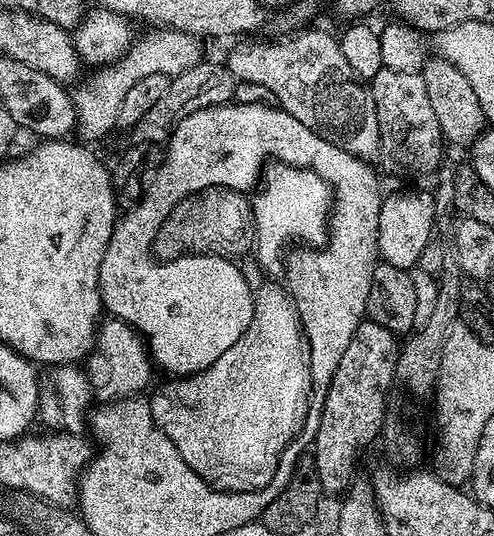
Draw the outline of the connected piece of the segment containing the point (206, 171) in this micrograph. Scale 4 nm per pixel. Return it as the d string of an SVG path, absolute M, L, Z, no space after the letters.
M229 103L226 105L213 105L202 109L196 109L192 113L185 114L181 118L179 124L176 125L175 129L172 130L172 134L169 137L166 148L168 151L166 157L159 167L158 171L154 175L154 179L150 185L143 190L141 197L133 204L129 209L130 211L124 212L117 218L115 227L112 228L110 243L107 244L106 254L102 257L102 262L99 263L99 291L100 291L100 302L101 306L105 309L105 312L113 318L121 319L131 325L133 329L138 331L143 337L145 346L149 352L151 360L155 363L157 368L162 367L164 370L172 373L170 375L181 377L181 376L192 376L192 369L197 373L206 369L207 365L212 365L219 359L220 351L224 349L228 351L230 347L238 341L236 338L236 331L242 336L245 333L246 327L250 325L250 319L253 318L253 311L248 311L248 296L254 291L253 288L240 278L240 271L235 266L236 263L231 258L220 257L216 254L197 254L189 253L182 254L179 256L173 256L170 261L156 261L152 257L150 251L150 245L154 240L162 225L167 221L168 215L173 211L174 207L182 200L189 200L191 197L203 194L200 193L206 189L217 189L219 187L226 187L230 190L253 190L266 165L268 157L266 157L266 147L277 149L278 152L282 153L281 158L288 162L289 165L305 166L311 168L317 175L331 186L334 192L334 204L332 206L330 228L328 229L327 242L323 247L296 247L289 252L288 266L284 269L283 280L286 282L286 288L289 293L292 294L292 301L296 305L296 310L300 316L300 322L304 328L304 338L308 340L308 346L310 347L310 367L312 368L313 378L330 379L334 375L334 371L338 371L338 363L342 363L342 355L350 347L350 339L358 331L360 322L365 320L368 312L368 296L370 295L370 283L374 279L374 267L378 264L379 254L379 211L380 202L382 200L382 192L380 193L380 181L376 178L377 170L373 168L367 161L361 161L359 157L350 155L349 152L342 151L336 144L330 143L326 138L319 137L319 135L310 130L306 125L295 119L294 115L290 115L285 109L273 104L235 104Z

